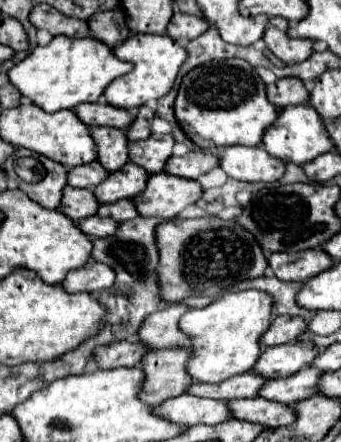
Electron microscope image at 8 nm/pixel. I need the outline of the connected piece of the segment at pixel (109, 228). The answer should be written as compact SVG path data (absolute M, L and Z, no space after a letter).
M89 216L89 218L83 218L83 220L75 222L75 226L77 226L83 234L87 234L87 236L91 236L91 238L107 238L107 236L111 236L111 234L115 232L117 222L111 220L111 218Z

